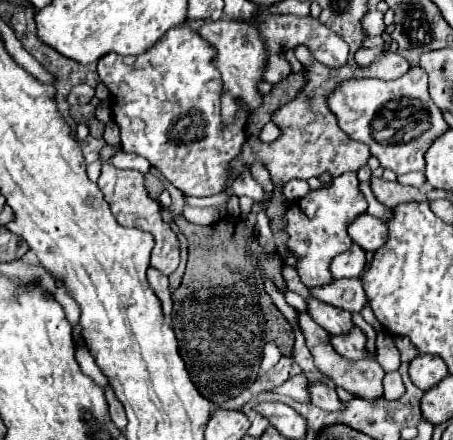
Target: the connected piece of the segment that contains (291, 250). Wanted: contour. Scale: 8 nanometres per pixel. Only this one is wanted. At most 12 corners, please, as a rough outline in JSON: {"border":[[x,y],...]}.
{"border":[[356,172],[288,204],[278,246],[300,280],[326,286],[368,208]]}

